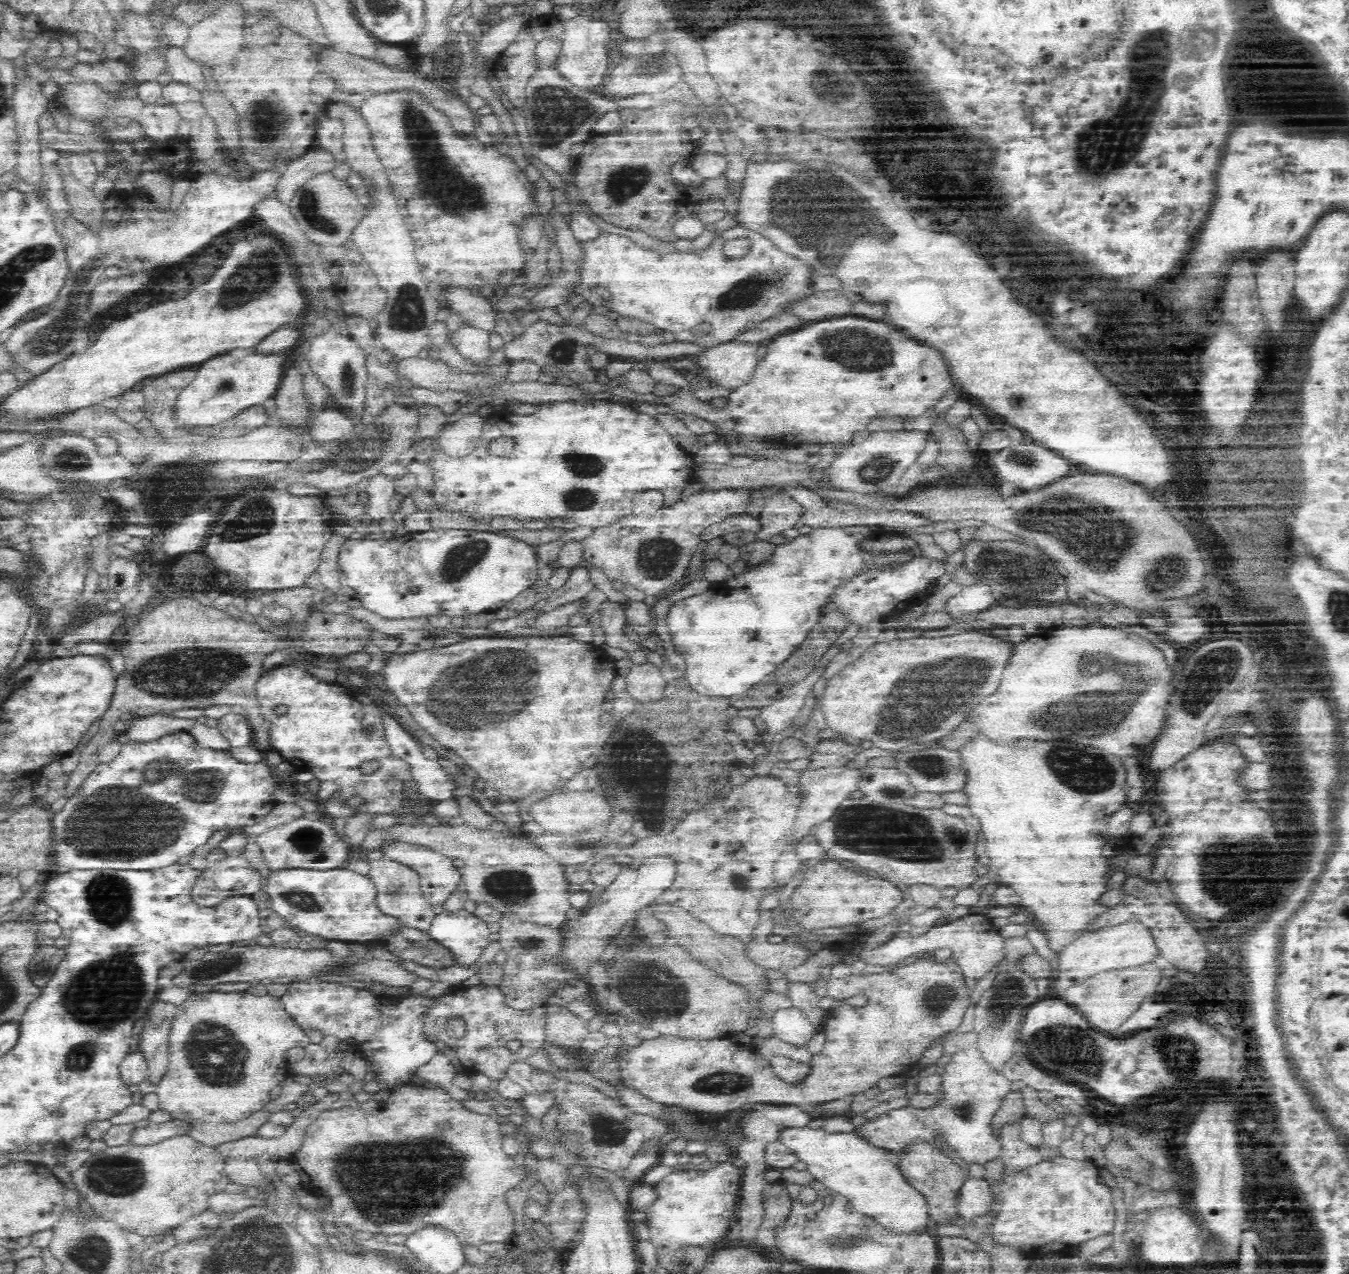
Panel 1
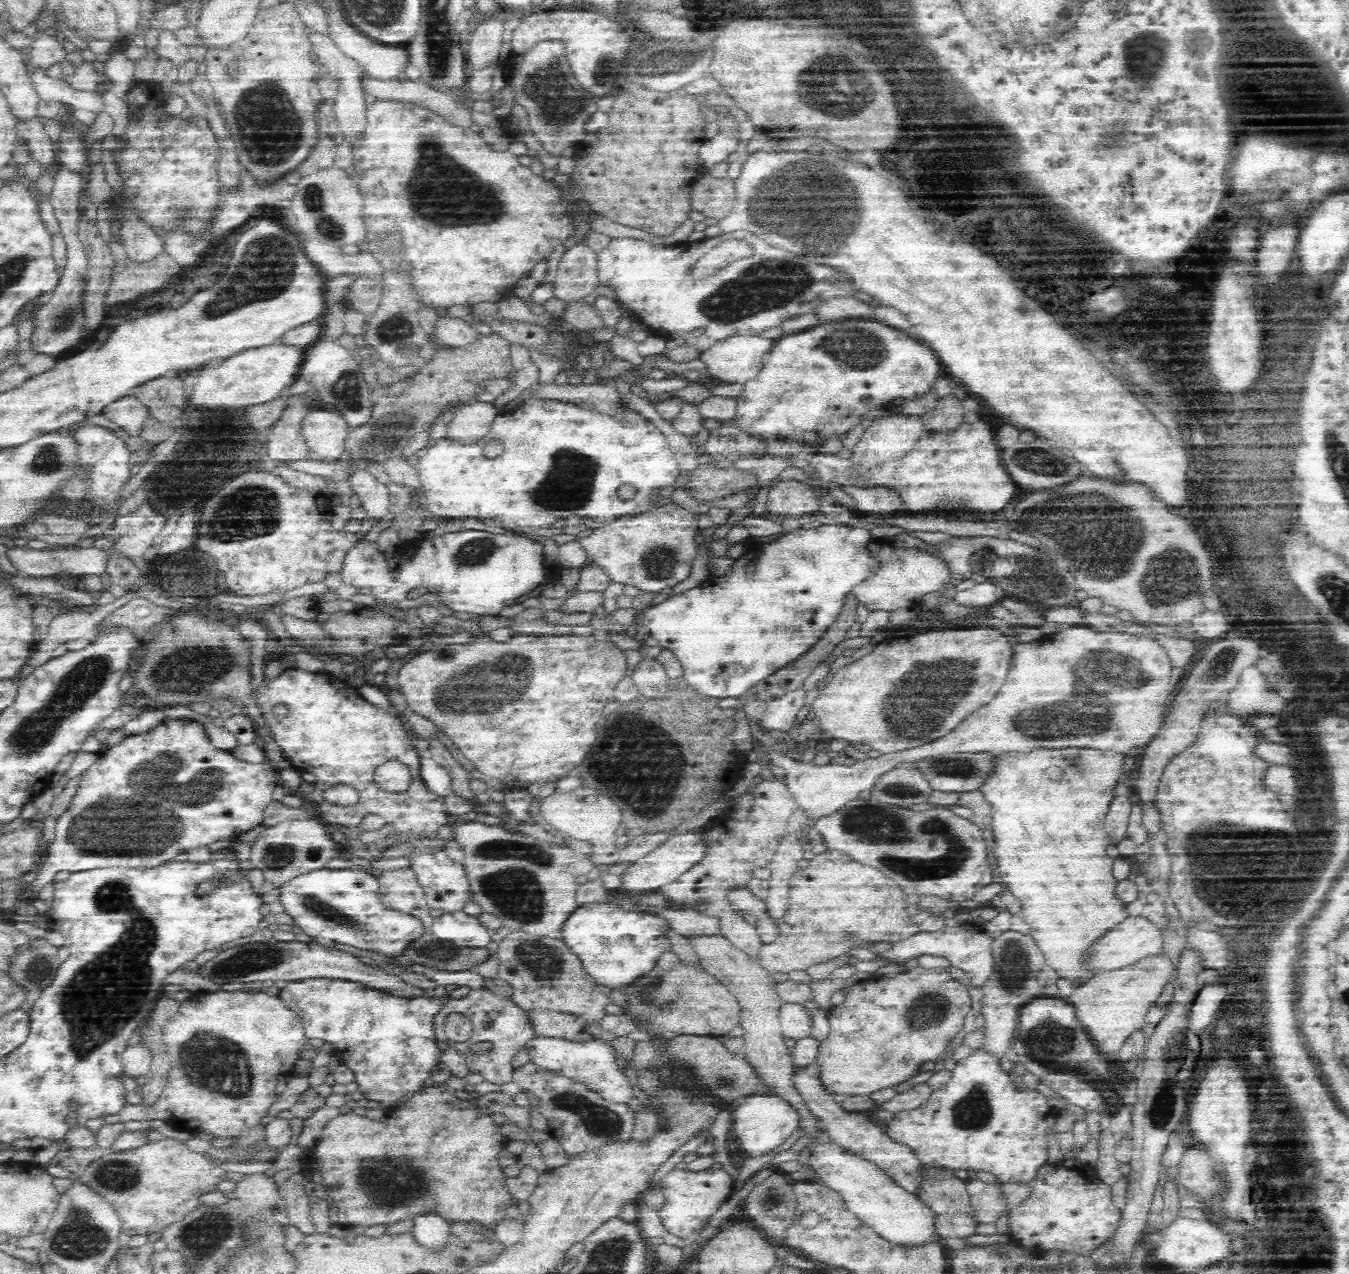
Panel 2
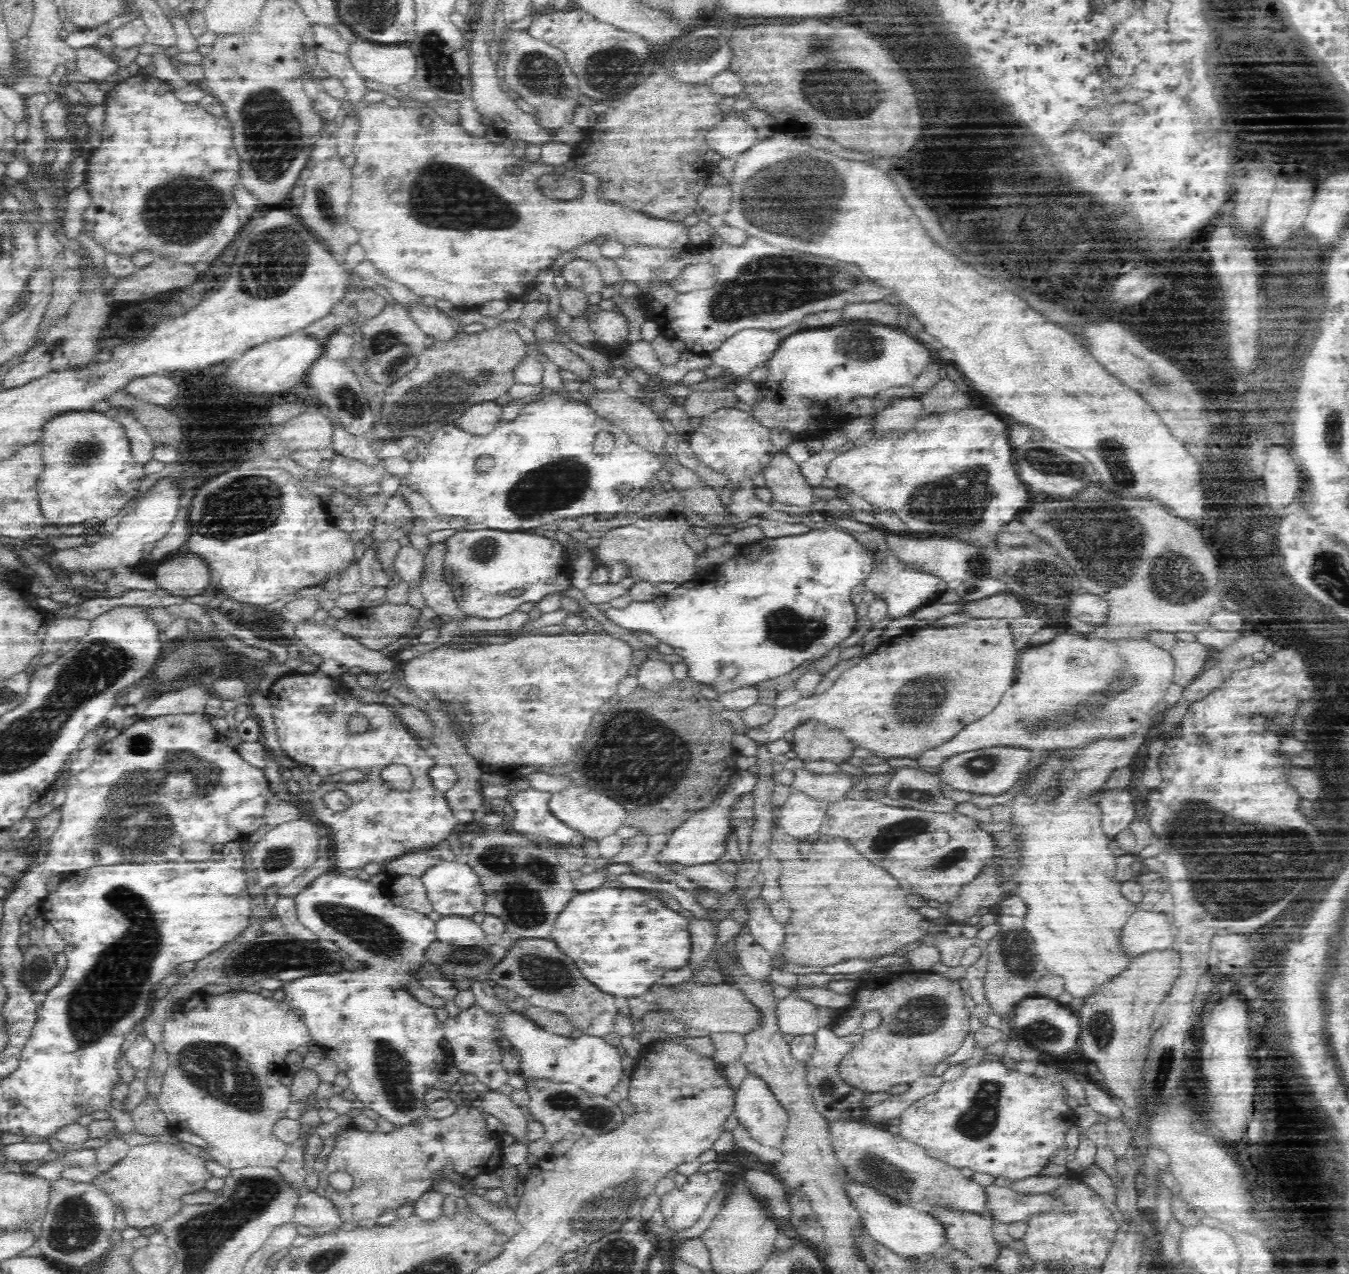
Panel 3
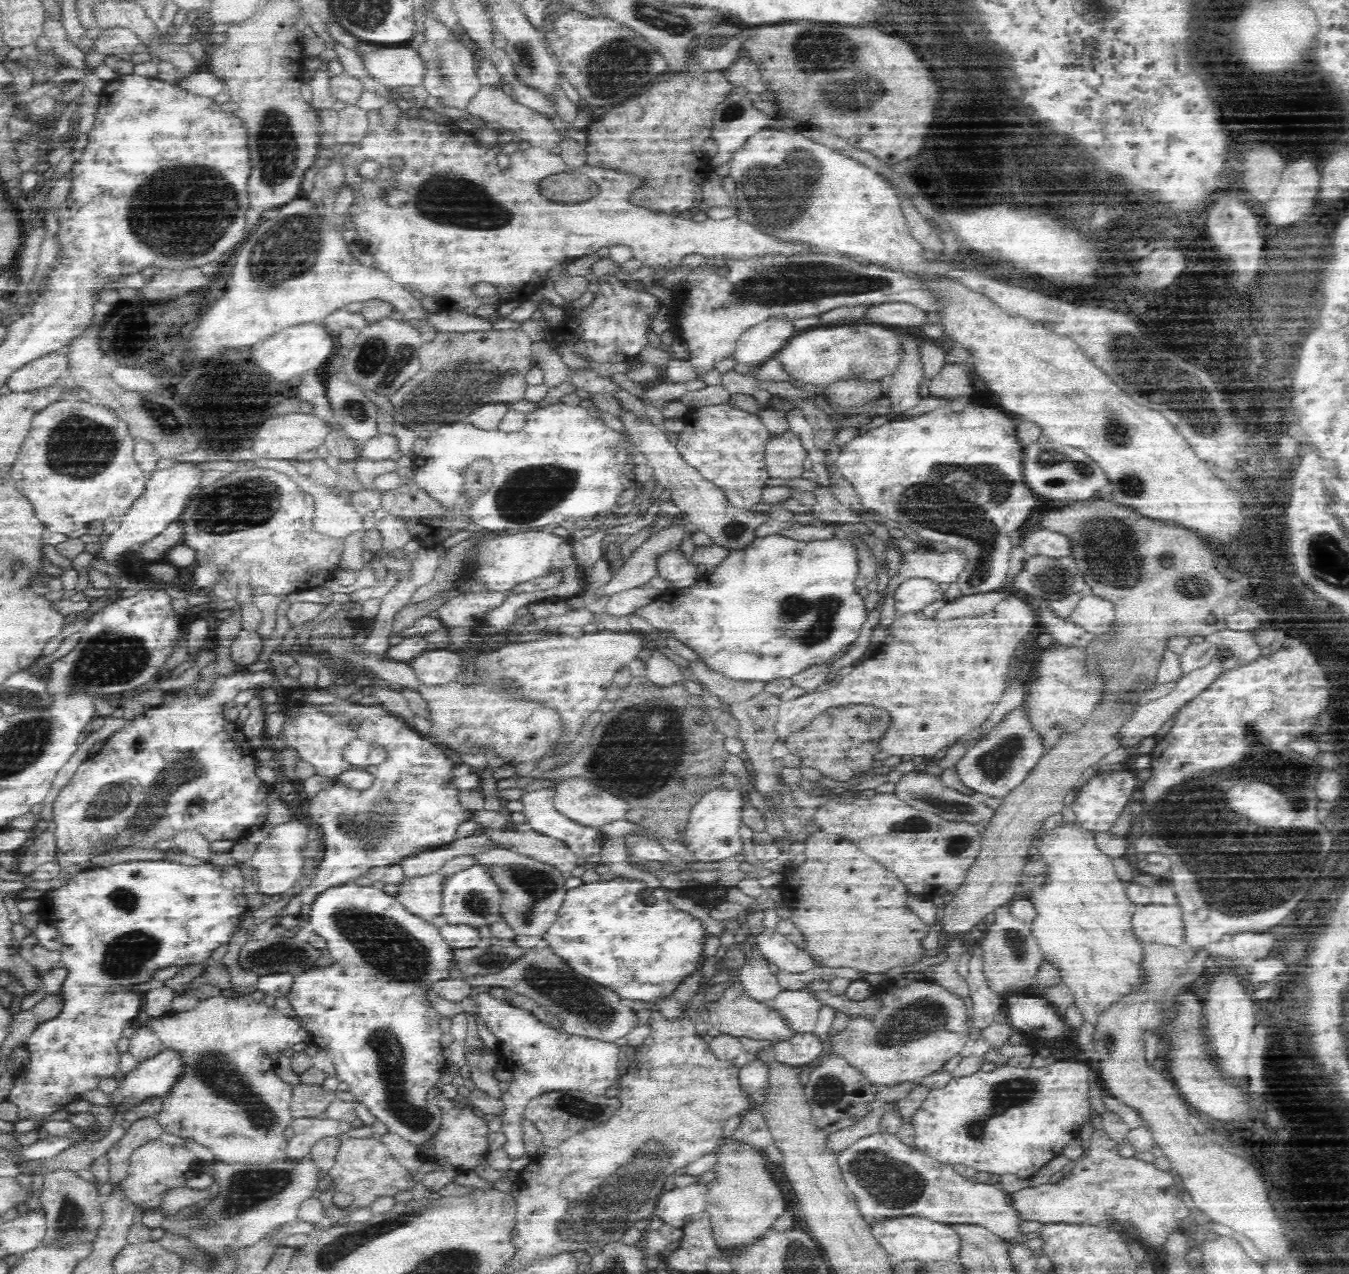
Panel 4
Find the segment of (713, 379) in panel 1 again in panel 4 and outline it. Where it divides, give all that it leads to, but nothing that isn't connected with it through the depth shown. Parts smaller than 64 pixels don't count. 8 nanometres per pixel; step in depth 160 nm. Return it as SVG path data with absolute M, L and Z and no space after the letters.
M768 319L743 332L729 358L735 364L761 366L774 357L797 332L790 320Z

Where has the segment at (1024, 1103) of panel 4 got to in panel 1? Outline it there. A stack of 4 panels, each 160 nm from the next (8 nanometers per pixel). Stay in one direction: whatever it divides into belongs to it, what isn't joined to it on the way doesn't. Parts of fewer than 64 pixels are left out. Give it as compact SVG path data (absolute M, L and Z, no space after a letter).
M976 1046L958 1050L941 1074L942 1102L924 1110L907 1105L888 1111L878 1118L854 1127L854 1133L868 1144L895 1154L916 1140L936 1142L942 1136L946 1145L969 1165L984 1165L1000 1158L1006 1171L1039 1164L1042 1153L1039 1147L1026 1143L1021 1136L1020 1123L1008 1124L1000 1132L993 1132L990 1119L1000 1108L1002 1100L1009 1093L1011 1082L1001 1073L994 1072L984 1060Z

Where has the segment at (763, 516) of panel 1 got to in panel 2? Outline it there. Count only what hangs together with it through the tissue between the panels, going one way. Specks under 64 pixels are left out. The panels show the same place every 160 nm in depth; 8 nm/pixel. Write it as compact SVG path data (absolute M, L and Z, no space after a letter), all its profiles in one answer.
M775 480L768 491L764 516L772 522L794 518L794 520L819 510L822 501L819 494L807 485L796 480Z

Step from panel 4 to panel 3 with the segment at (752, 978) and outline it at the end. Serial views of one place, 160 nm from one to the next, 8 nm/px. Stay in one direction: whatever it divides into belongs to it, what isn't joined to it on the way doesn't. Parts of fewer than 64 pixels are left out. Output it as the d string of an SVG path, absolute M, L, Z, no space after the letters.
M745 927L735 937L735 952L748 976L754 979L768 979L771 967L771 954L758 944Z

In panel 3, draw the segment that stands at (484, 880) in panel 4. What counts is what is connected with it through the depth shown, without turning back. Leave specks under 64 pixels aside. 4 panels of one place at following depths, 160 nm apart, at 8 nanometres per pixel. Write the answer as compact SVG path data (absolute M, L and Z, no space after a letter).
M441 860L424 872L421 882L427 891L427 898L432 904L433 910L440 912L442 916L463 916L472 918L476 912L482 912L484 908L484 893L480 889L480 880L468 863Z

